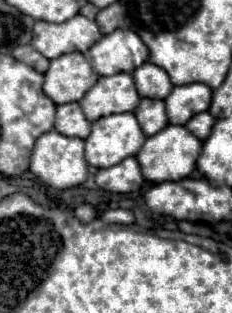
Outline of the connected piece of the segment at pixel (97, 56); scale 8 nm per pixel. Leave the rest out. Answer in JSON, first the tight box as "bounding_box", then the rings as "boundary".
{"bounding_box":[89,28,149,76],"boundary":[[[117,28],[89,48],[89,62],[99,76],[133,72],[149,58],[147,46],[131,28]]]}

